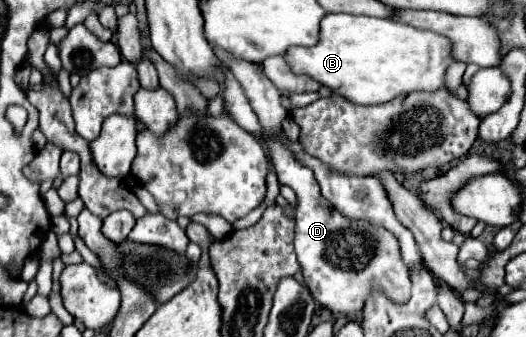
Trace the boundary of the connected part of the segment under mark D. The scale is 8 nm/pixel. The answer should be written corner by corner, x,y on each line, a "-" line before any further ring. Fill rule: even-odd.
215,49
217,57
223,65
231,69
235,79
245,89
253,111
257,113
263,127
263,143
269,149
271,165
277,173
279,183
289,185
297,195
297,211
295,211
295,253
301,265
301,275
311,295
321,307
329,309
337,317
361,319
365,297
373,293
373,289
381,289
391,301
405,303
409,301
409,267
401,261
401,249
397,245
397,237
393,237
387,229
377,225
369,225
369,221
357,221
349,217
341,217
325,197
321,197
321,189
313,171
301,165
289,145
281,141
281,123
289,115
285,107
281,107
281,93
275,85
263,75
261,65
245,63
241,59
229,57
229,53

